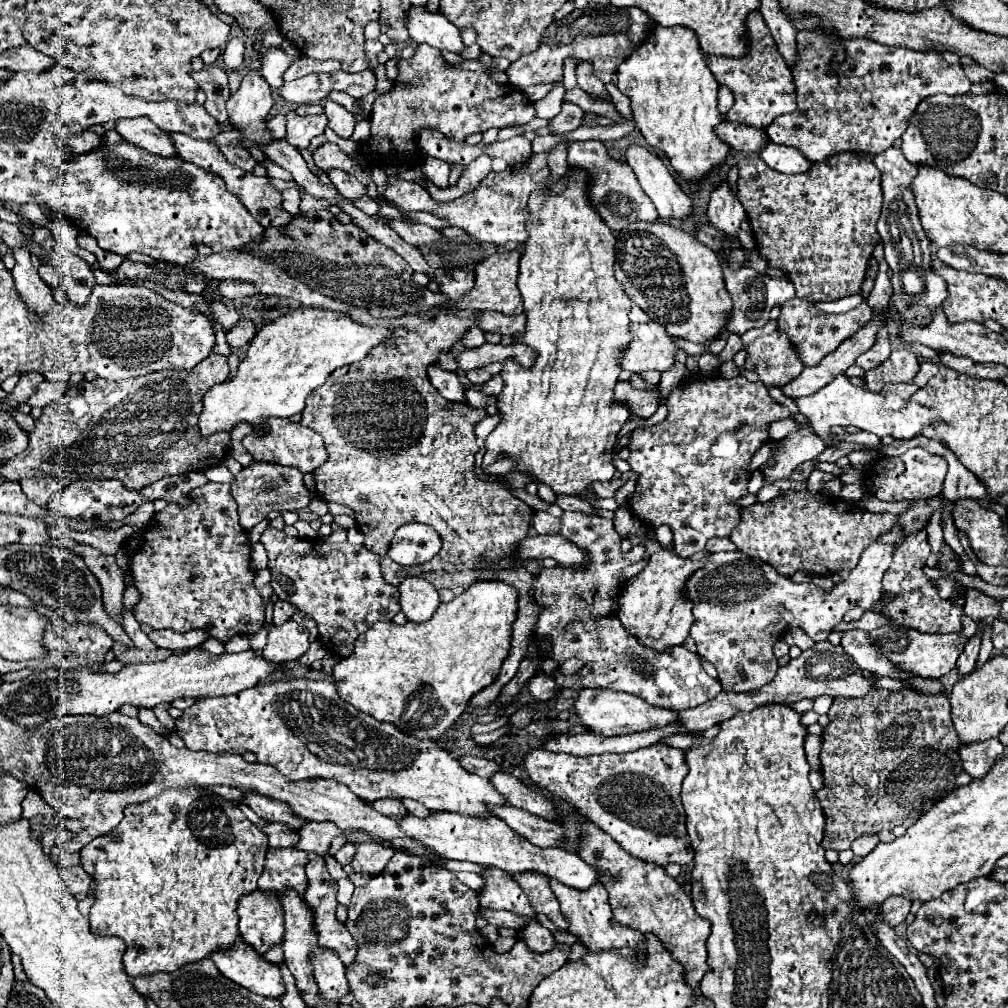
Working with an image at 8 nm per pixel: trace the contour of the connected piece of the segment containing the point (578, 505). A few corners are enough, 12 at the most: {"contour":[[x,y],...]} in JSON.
{"contour":[[560,496],[556,504],[570,512],[590,512],[598,510],[580,498]]}

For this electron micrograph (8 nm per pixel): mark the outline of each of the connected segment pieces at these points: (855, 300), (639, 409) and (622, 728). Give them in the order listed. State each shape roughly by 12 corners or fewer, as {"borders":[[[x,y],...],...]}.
{"borders":[[[864,294],[816,302],[824,312],[846,312],[864,302]],[[618,382],[612,400],[624,402],[632,418],[658,410],[652,390]],[[586,688],[584,726],[602,736],[678,724],[674,710],[638,696]]]}

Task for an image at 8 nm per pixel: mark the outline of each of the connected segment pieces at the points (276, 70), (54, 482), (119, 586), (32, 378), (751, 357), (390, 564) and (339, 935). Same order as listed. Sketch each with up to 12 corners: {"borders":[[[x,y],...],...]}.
{"borders":[[[272,48],[262,56],[262,76],[280,92],[284,70],[296,58]],[[58,478],[22,480],[28,500],[42,508],[64,488]],[[90,544],[68,548],[102,588],[104,610],[122,624],[124,572]],[[40,372],[20,376],[6,404],[18,408],[34,394],[44,376]],[[788,336],[756,338],[746,346],[746,370],[768,388],[800,376]],[[384,560],[384,580],[392,586],[400,586],[406,576],[420,576],[424,568],[400,566]],[[308,854],[304,900],[314,908],[318,942],[348,966],[356,942],[336,918],[336,882],[326,860]]]}

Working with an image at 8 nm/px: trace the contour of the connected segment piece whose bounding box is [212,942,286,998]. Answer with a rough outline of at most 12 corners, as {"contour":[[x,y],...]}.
{"contour":[[244,942],[212,960],[226,978],[254,994],[286,994],[280,966]]}

